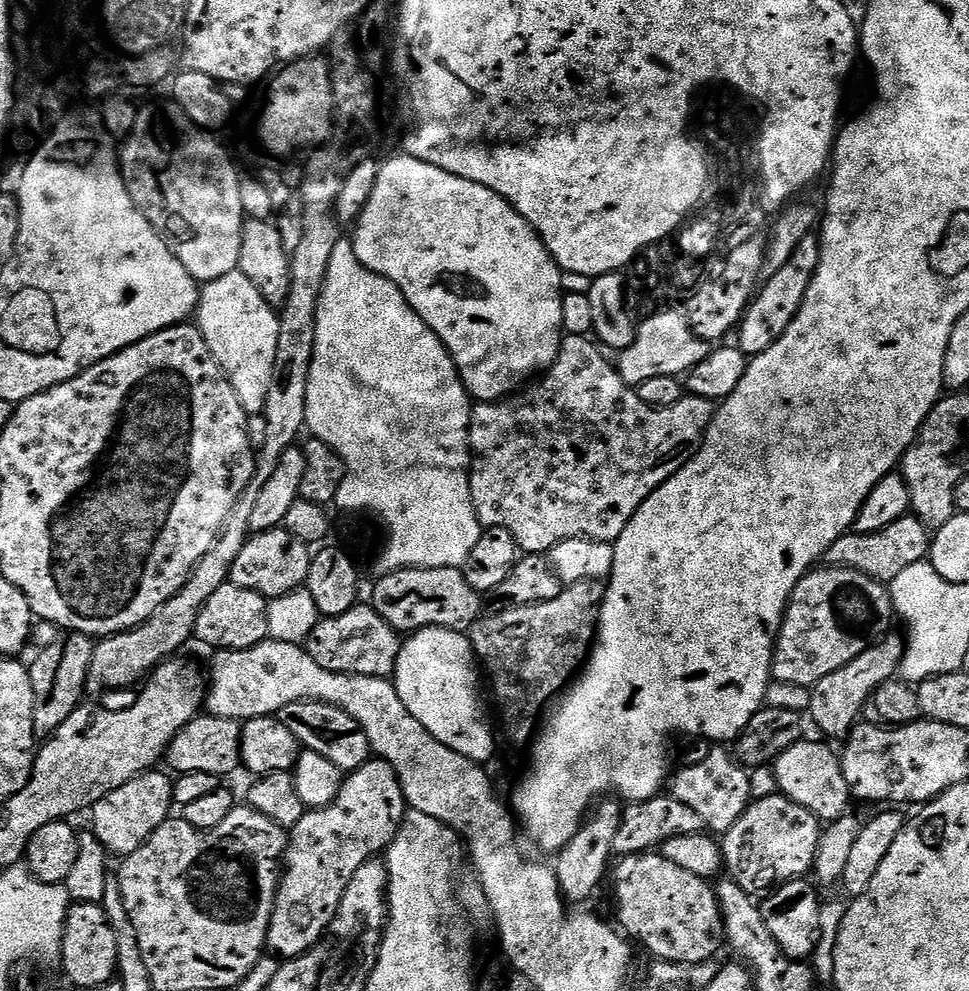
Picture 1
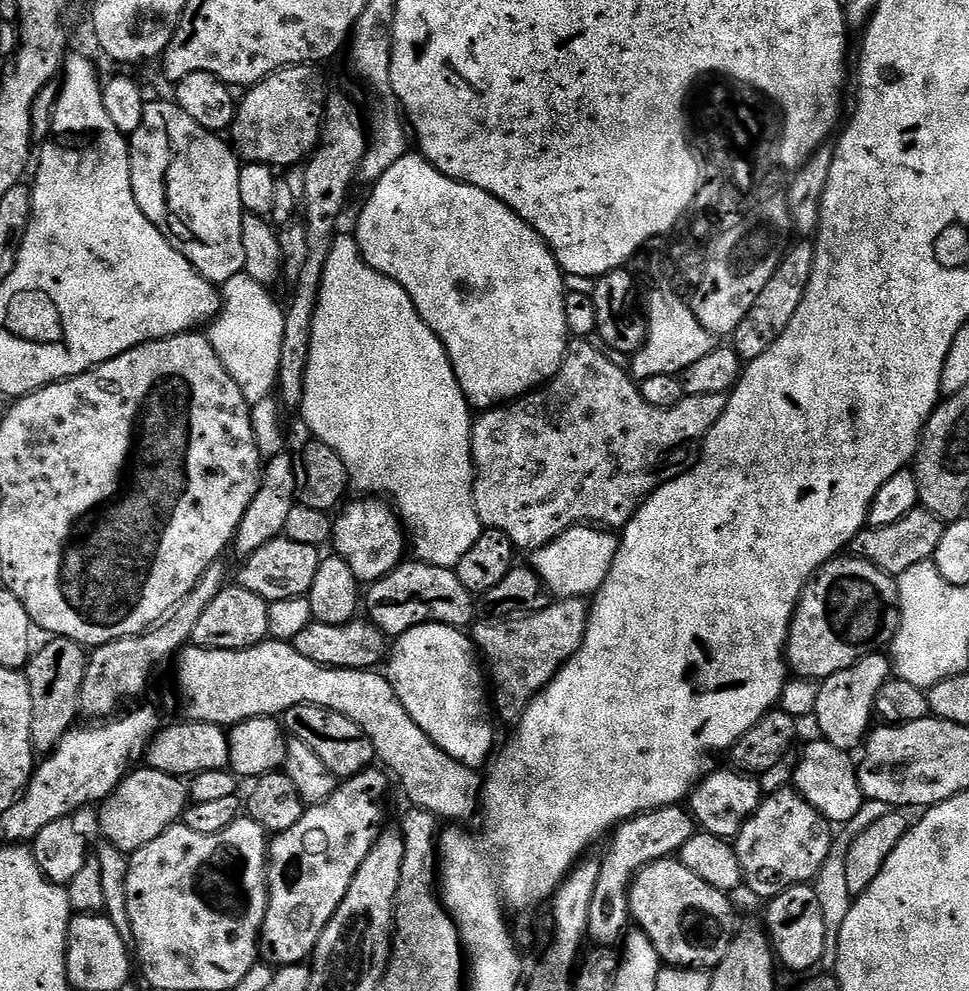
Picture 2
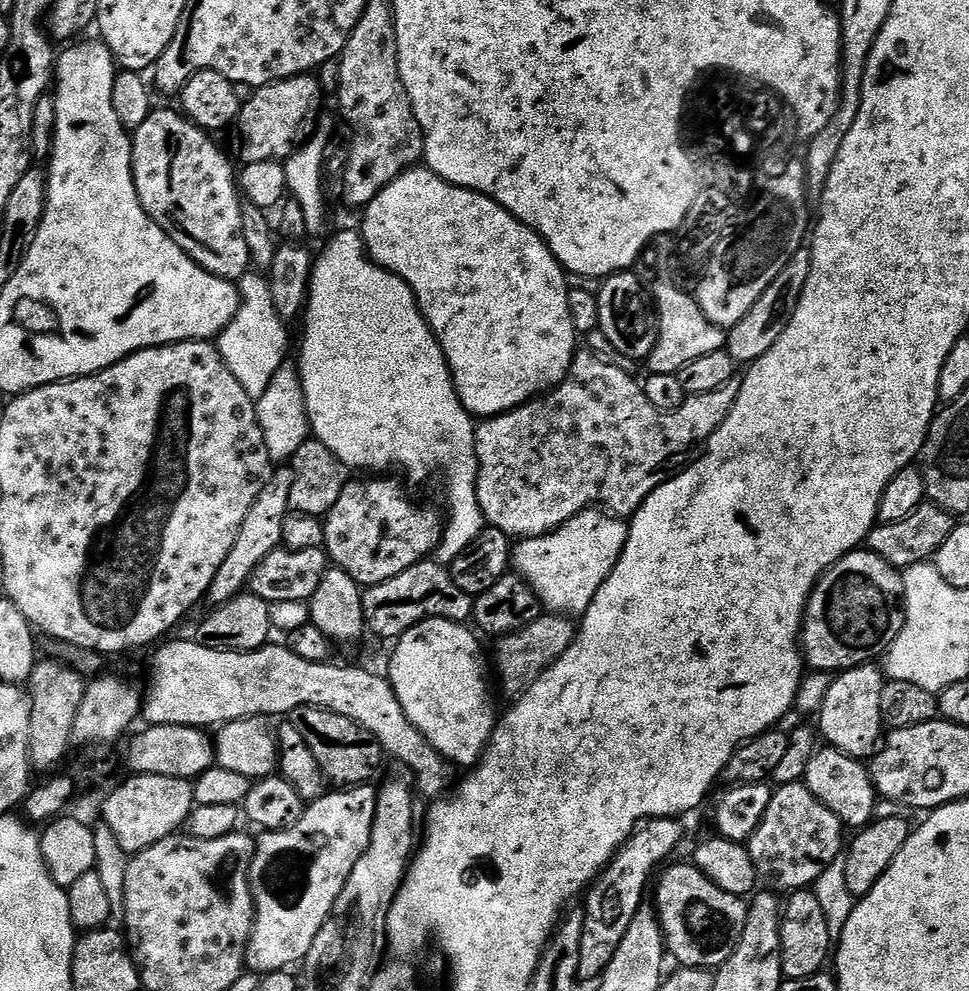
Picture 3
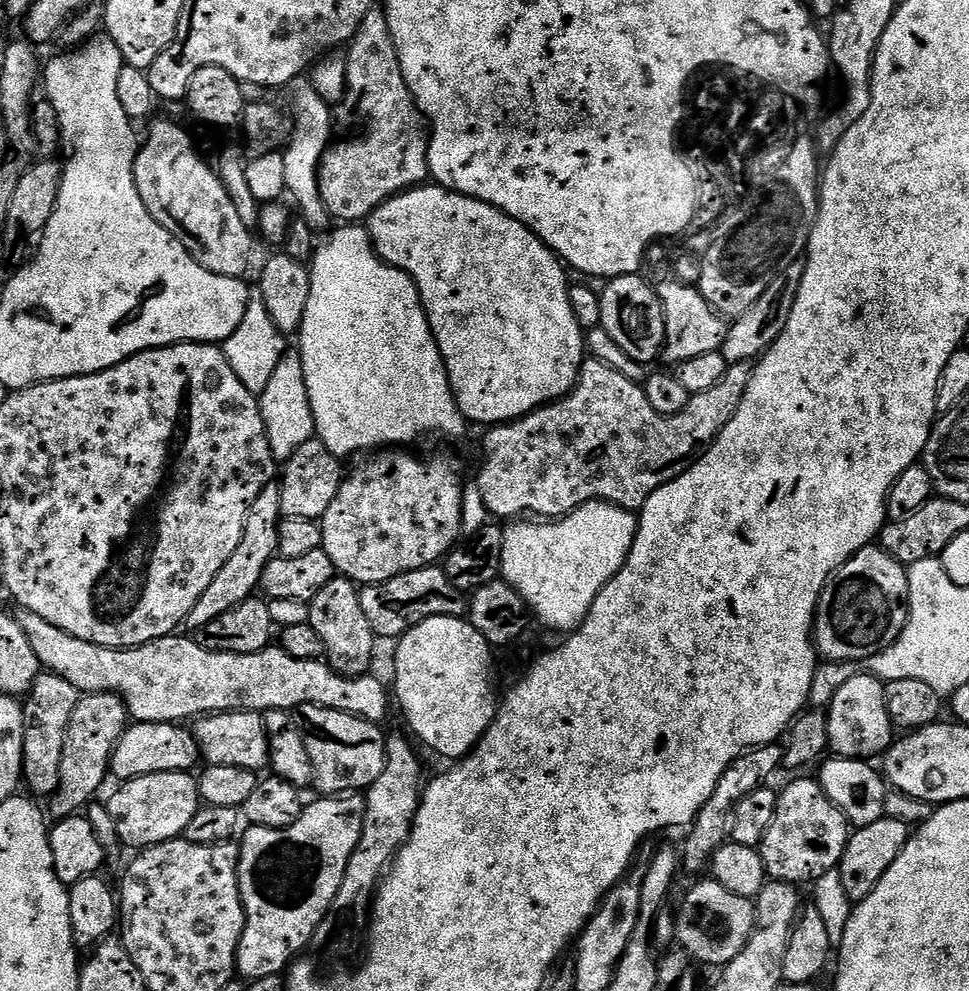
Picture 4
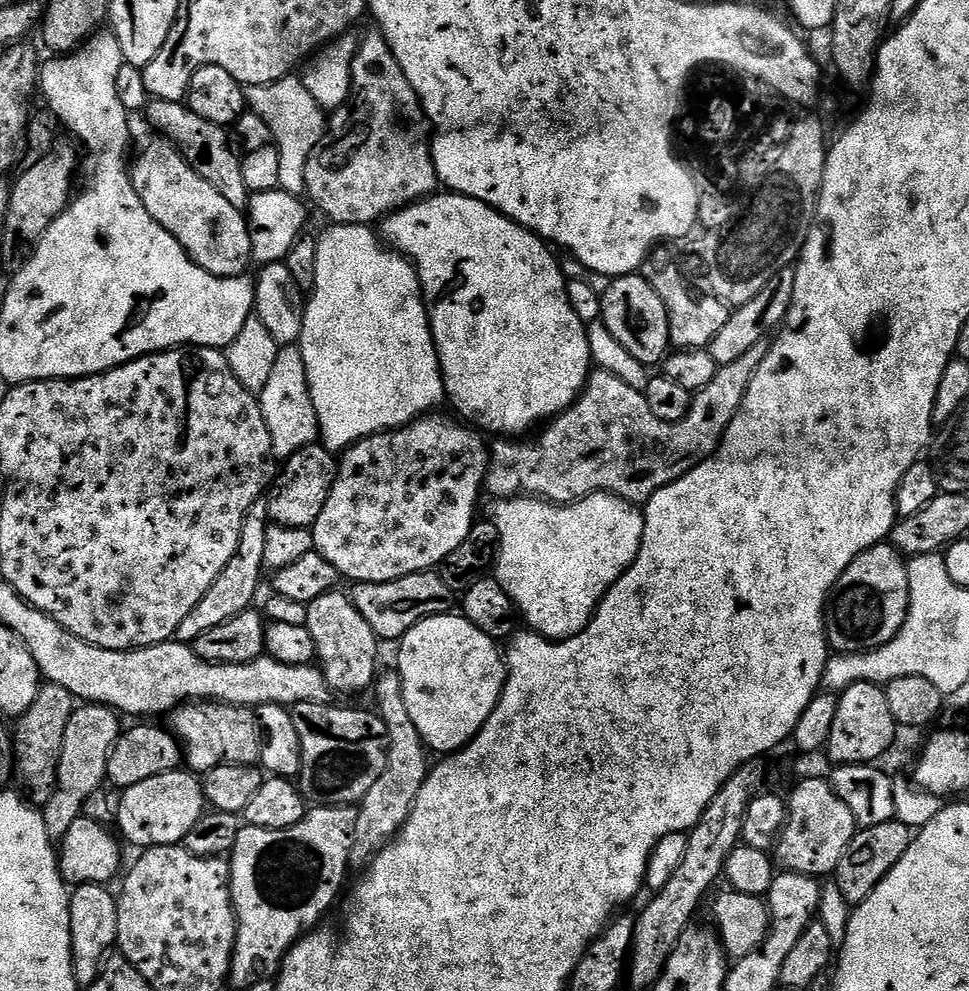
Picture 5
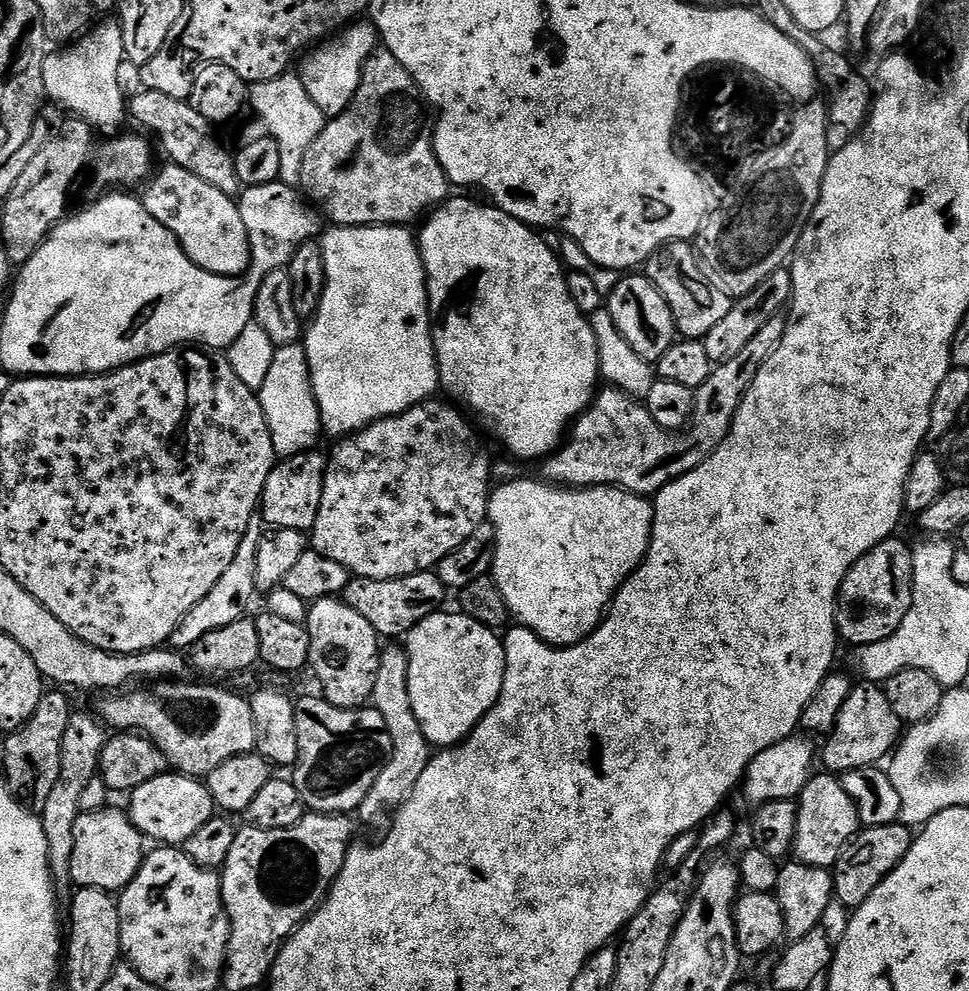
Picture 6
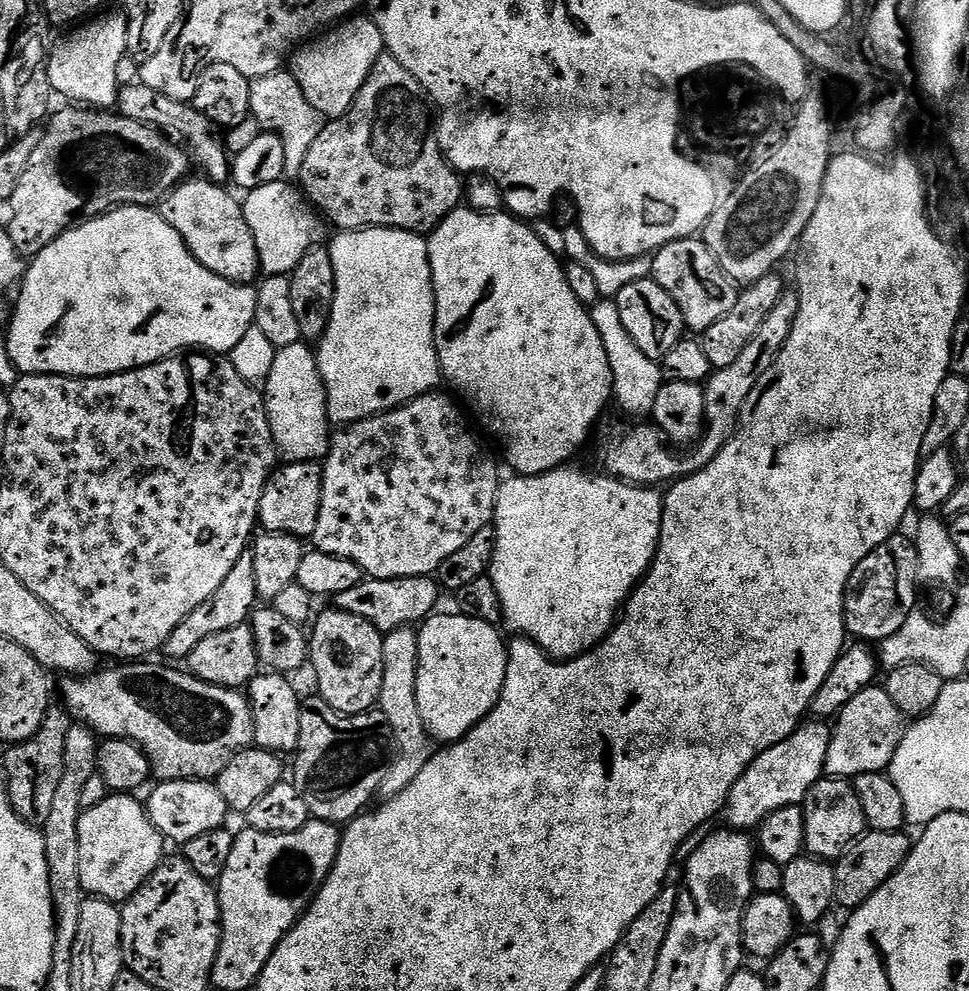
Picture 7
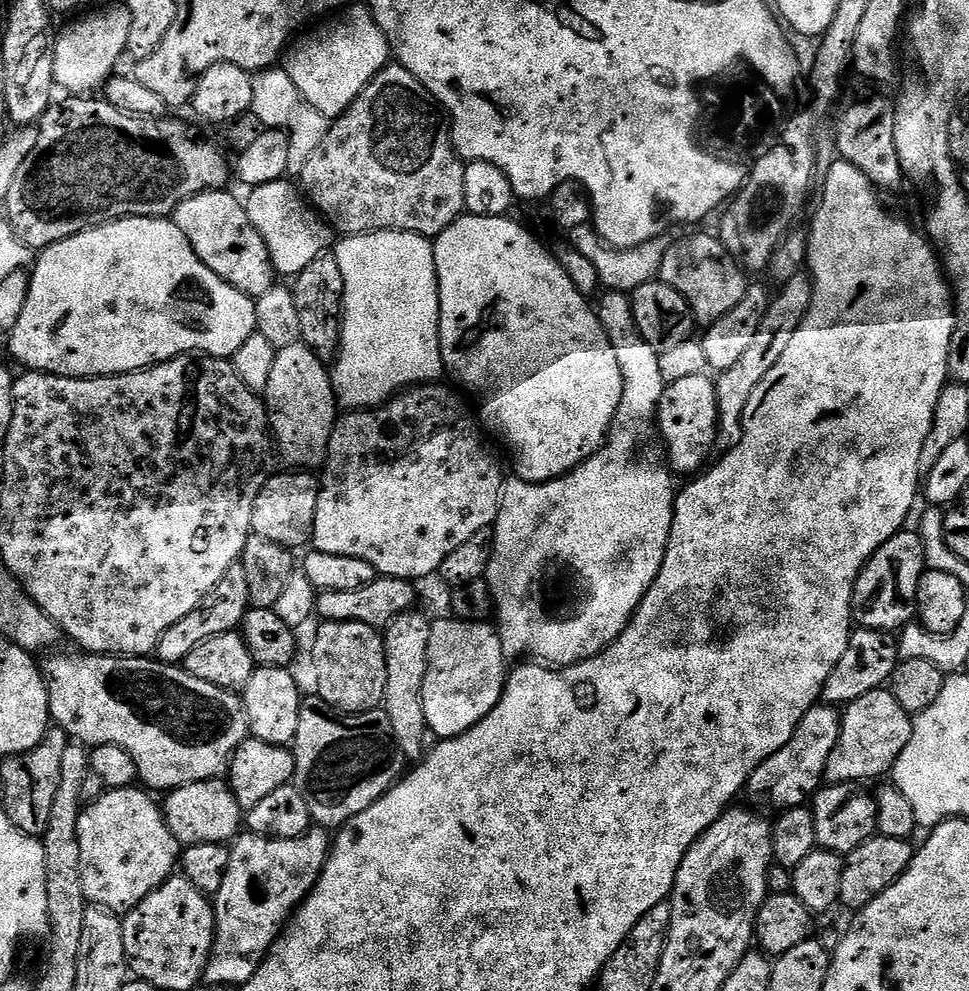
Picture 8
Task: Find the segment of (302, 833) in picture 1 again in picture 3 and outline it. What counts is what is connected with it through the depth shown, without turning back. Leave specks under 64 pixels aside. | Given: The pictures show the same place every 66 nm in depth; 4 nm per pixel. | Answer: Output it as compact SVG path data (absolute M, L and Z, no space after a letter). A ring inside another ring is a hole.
M367 783L325 791L323 796L305 807L302 818L298 818L294 826L281 832L264 832L262 838L256 840L248 871L256 911L244 955L244 967L249 973L282 972L291 969L291 964L299 965L306 954L310 954L310 946L314 946L314 938L318 930L322 930L322 922L326 922L330 910L334 910L334 902L338 902L338 894L342 894L342 886L346 886L346 878L350 878L354 862L362 858L370 842L377 794L377 789L372 787Z

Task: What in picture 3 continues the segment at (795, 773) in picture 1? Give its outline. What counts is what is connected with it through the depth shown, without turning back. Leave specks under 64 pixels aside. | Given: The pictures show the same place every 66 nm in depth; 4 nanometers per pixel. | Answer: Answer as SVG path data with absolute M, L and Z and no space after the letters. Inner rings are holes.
M824 746L817 750L804 765L802 782L849 829L859 830L873 819L878 797L871 775L861 761L850 759L838 749Z

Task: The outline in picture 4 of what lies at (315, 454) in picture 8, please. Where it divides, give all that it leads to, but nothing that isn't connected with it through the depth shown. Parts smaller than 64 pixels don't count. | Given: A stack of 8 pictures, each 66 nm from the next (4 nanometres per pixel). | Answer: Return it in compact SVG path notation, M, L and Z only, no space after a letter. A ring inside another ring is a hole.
M285 351L266 390L259 393L258 399L266 438L270 442L272 456L277 462L288 460L299 448L306 446L306 442L314 439L316 436L314 410L310 410L310 394L306 394L306 374L302 370L299 351Z

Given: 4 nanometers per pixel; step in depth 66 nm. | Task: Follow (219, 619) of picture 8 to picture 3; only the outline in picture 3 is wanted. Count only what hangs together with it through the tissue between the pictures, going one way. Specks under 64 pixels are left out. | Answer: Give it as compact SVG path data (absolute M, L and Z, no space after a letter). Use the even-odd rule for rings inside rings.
M280 466L273 471L272 477L262 486L258 498L254 498L254 506L242 518L242 526L238 530L238 538L234 538L234 546L230 546L230 554L226 554L226 562L218 566L218 574L214 574L214 582L210 582L207 603L219 606L230 602L240 595L248 586L248 580L254 569L266 554L270 554L282 545L282 522L286 522L290 511L290 485L294 482L291 467Z

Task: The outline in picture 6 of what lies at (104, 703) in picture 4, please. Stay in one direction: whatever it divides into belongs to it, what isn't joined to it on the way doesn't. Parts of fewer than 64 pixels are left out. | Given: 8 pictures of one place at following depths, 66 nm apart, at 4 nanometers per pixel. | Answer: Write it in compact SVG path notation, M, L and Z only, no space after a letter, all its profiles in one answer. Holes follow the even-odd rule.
M73 711L70 726L66 726L66 735L62 737L62 770L58 774L58 786L50 794L46 806L38 813L42 830L46 830L46 850L52 883L56 890L57 901L68 902L72 899L74 885L70 874L70 858L74 858L74 822L80 817L79 803L82 790L90 780L98 776L102 750L106 746L109 733L105 725L95 715L88 712Z

